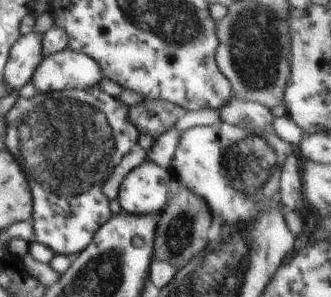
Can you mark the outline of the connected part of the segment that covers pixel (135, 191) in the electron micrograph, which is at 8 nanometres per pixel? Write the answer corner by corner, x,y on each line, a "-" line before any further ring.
147,159
123,179
117,200
131,215
160,215
167,203
167,189
174,178
170,169

